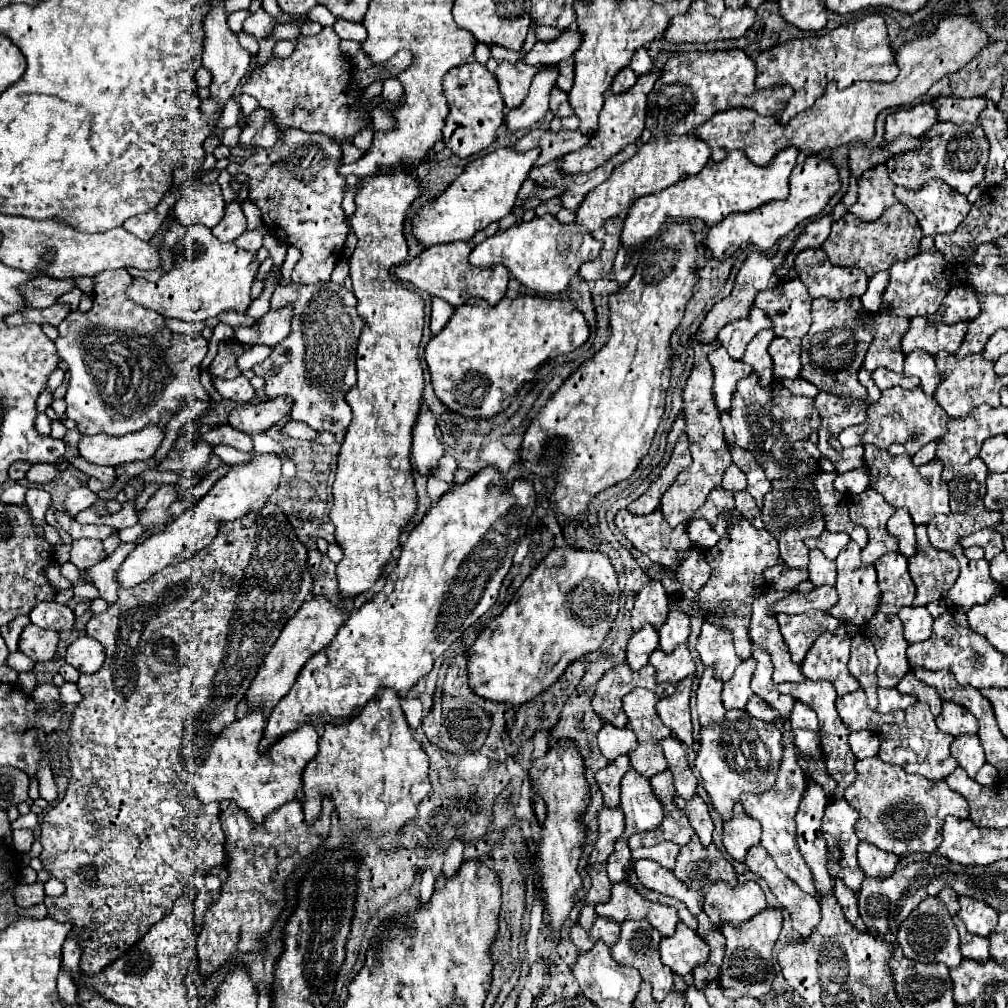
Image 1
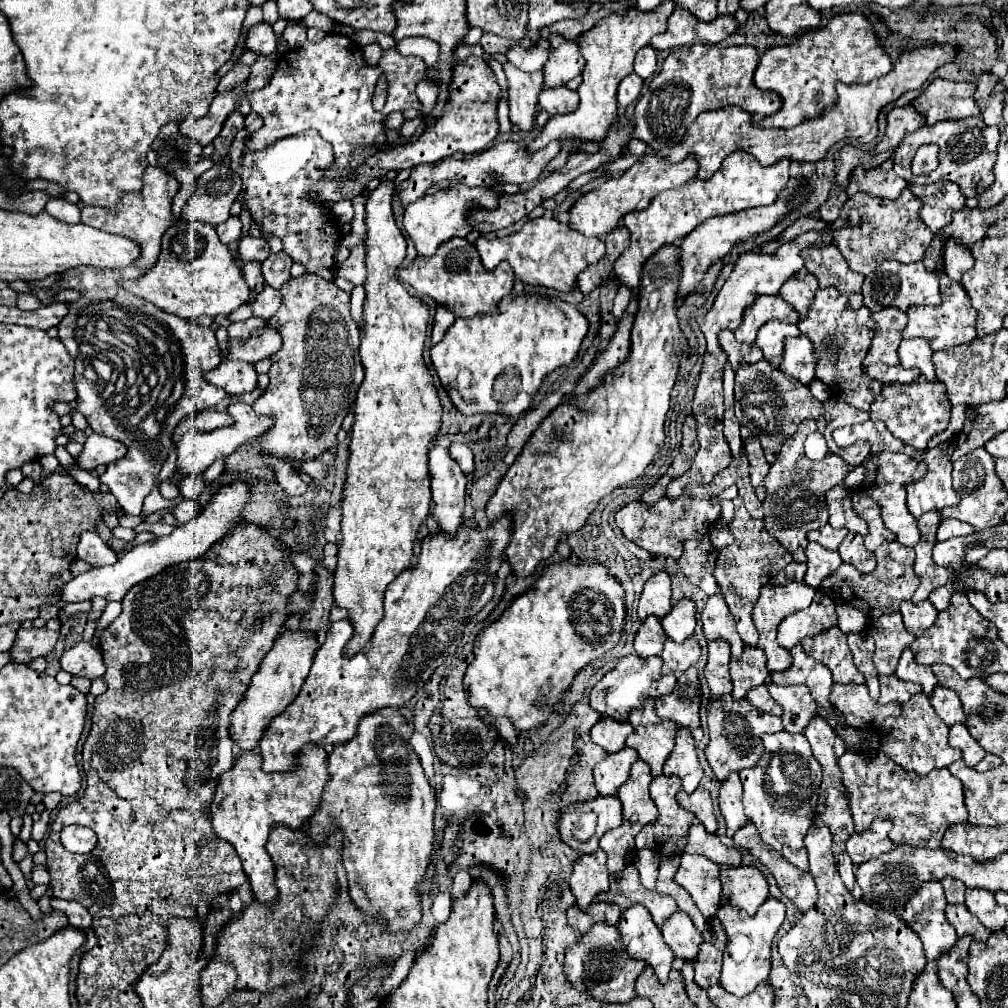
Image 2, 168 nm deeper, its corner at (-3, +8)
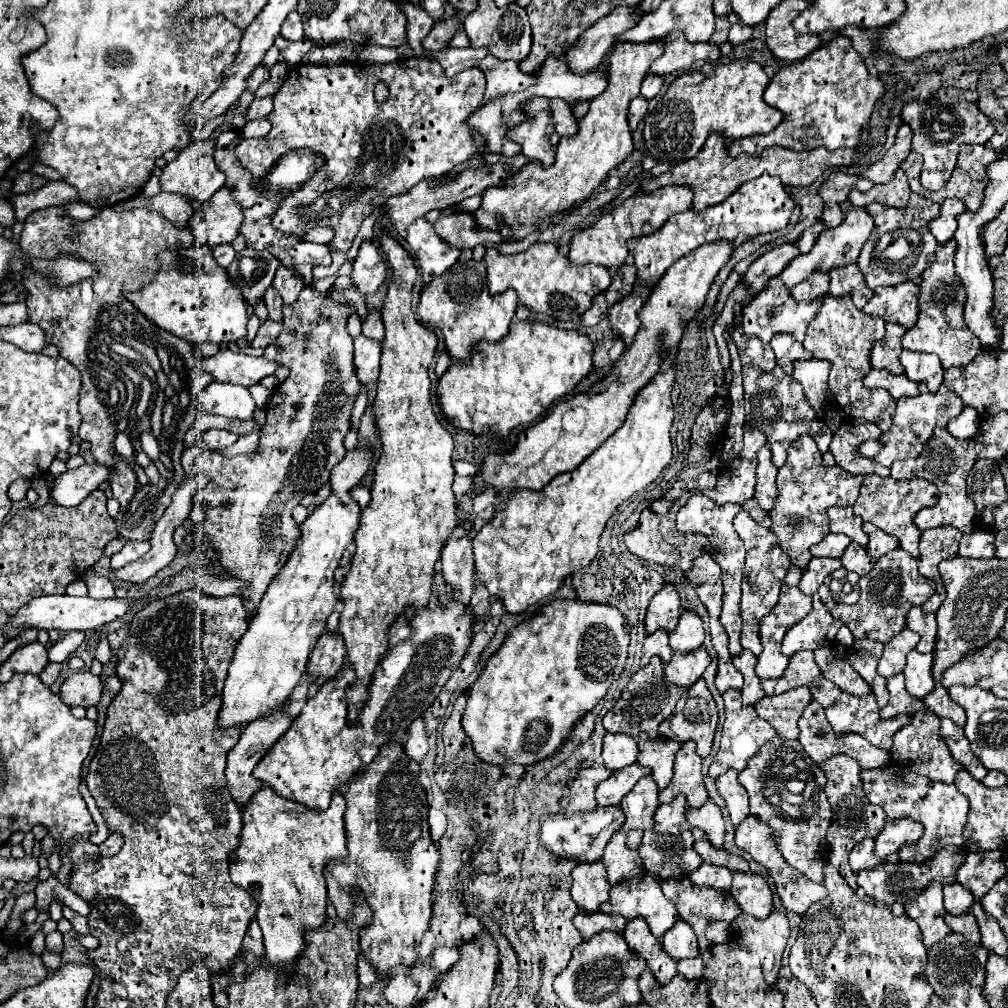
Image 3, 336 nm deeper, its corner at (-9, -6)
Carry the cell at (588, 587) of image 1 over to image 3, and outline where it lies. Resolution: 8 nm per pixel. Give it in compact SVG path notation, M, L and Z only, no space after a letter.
M554 599L530 621L510 629L500 649L488 659L484 671L468 691L462 727L472 739L476 755L486 763L498 765L530 765L552 757L568 739L574 723L582 719L620 677L628 655L628 643L628 619L618 607L582 599Z

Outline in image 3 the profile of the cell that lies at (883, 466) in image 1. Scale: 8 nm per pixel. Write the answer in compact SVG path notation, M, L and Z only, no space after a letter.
M946 429L936 431L936 435L932 439L940 439L940 445L932 445L924 455L920 455L924 459L920 459L922 461L920 473L916 471L916 475L928 475L928 479L940 491L940 501L934 507L926 507L926 509L918 511L914 517L914 523L920 531L932 529L932 527L942 527L942 525L954 525L962 533L972 533L976 511L974 511L974 503L966 497L966 475L972 469L974 459L978 455L978 451L982 451L982 447L974 439L956 439Z

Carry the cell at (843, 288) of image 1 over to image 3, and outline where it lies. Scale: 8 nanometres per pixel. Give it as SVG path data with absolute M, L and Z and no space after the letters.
M858 265L836 267L836 269L828 271L828 275L830 275L830 295L832 297L850 295L858 309L862 309L874 295L874 291L866 287L864 275L860 273Z

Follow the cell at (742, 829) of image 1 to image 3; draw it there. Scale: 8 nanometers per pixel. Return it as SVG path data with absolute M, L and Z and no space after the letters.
M728 771L728 773L720 775L720 779L716 779L716 787L726 803L732 825L738 827L748 817L748 795L746 795L744 787L738 783L738 773Z

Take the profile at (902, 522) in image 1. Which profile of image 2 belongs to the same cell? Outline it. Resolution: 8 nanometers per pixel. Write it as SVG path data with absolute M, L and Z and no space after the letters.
M878 453L878 455L866 457L866 461L862 461L862 467L866 469L866 477L860 489L864 489L868 497L872 497L880 505L884 525L896 535L898 543L910 545L910 547L916 545L920 541L920 531L916 527L916 519L910 515L906 507L906 487L904 485L912 481L920 481L926 475L926 465L922 465L922 461L914 461L912 457L904 453Z

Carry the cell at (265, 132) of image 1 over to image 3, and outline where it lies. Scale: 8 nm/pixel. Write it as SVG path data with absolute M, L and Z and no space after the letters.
M258 119L258 121L250 121L246 123L246 127L242 129L242 137L246 139L262 139L266 137L270 131L270 121L268 119Z

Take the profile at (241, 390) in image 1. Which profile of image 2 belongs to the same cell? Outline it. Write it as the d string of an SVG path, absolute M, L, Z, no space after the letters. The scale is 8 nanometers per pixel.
M222 361L216 369L206 371L204 379L214 387L224 389L228 395L242 395L256 389L258 373L254 365L242 361Z

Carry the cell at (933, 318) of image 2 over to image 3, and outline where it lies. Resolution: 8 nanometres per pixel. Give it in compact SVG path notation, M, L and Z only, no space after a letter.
M954 239L938 245L936 261L924 271L920 277L920 315L918 323L908 329L902 337L902 347L918 353L934 353L940 357L942 367L962 367L970 363L984 347L980 339L968 329L964 323L964 289L960 287L960 279L954 273L954 253L956 243Z

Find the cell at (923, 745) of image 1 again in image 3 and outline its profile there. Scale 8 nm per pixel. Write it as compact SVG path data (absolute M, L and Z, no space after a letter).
M918 711L916 715L912 715L910 723L904 725L894 735L894 745L890 749L890 765L904 771L928 775L932 781L942 781L942 783L952 783L954 775L964 769L960 763L952 759L950 749L944 737L940 735L940 719L932 715L932 711Z

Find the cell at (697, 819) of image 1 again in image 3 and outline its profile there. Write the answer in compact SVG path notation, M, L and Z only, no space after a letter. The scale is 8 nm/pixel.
M706 801L700 809L686 809L686 819L692 827L698 827L706 833L708 841L714 847L722 847L724 843L724 819L722 819L722 811L718 805L714 805L712 801Z

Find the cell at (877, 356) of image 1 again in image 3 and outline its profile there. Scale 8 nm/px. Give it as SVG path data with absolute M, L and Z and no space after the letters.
M886 323L886 335L884 339L876 341L872 347L872 367L874 369L886 369L892 375L900 375L904 373L904 367L900 363L900 353L902 353L902 345L900 339L906 333L904 327L900 327L898 323Z

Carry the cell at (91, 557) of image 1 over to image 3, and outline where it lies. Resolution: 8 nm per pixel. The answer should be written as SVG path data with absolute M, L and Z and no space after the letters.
M88 569L84 573L84 581L88 585L88 595L96 597L96 599L108 599L114 595L114 585L110 581L110 577L104 575L96 575L92 569Z

